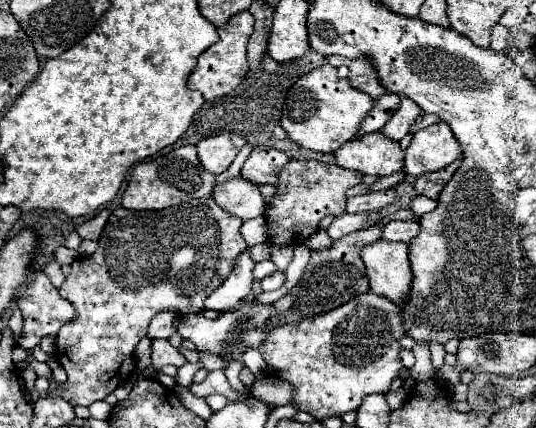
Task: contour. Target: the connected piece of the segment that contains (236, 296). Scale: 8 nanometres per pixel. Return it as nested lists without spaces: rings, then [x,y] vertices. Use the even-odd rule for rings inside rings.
[[[245,248],[239,254],[229,278],[206,298],[205,308],[221,312],[235,310],[239,302],[247,298],[251,292],[253,282],[251,272],[253,272],[253,260],[249,248]]]

